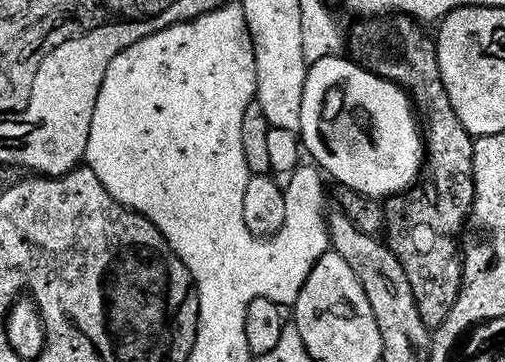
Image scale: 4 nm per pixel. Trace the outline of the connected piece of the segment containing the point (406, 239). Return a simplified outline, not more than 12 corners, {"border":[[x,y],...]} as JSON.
{"border":[[408,16],[361,20],[352,61],[409,95],[419,187],[384,203],[384,237],[429,331],[461,291],[474,135],[437,44]]}

